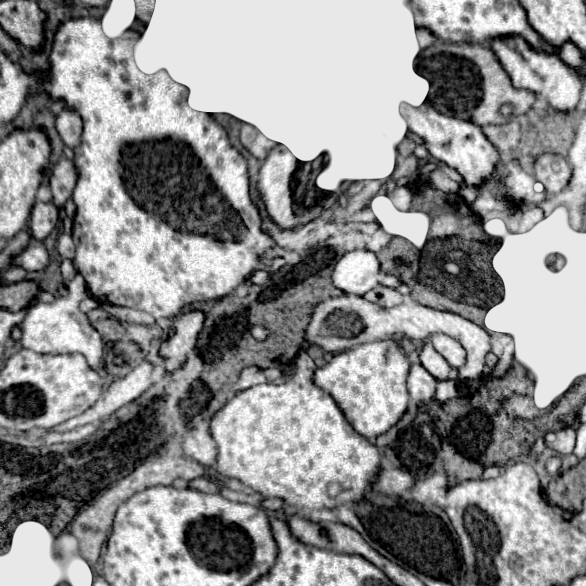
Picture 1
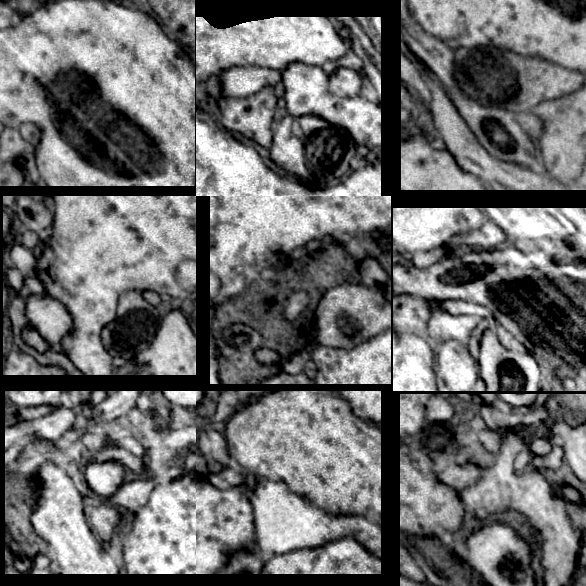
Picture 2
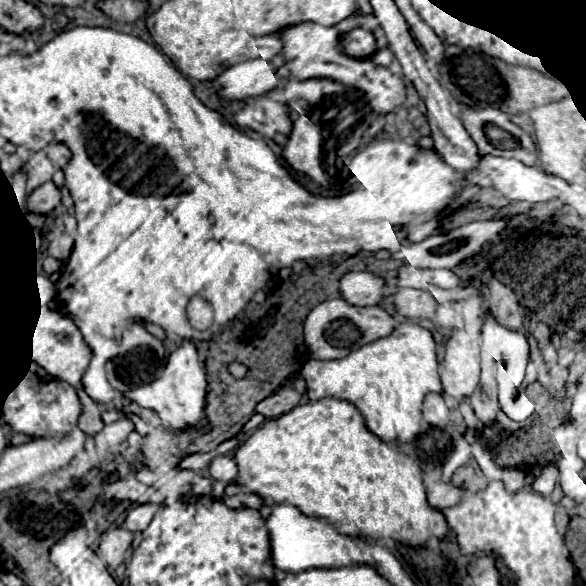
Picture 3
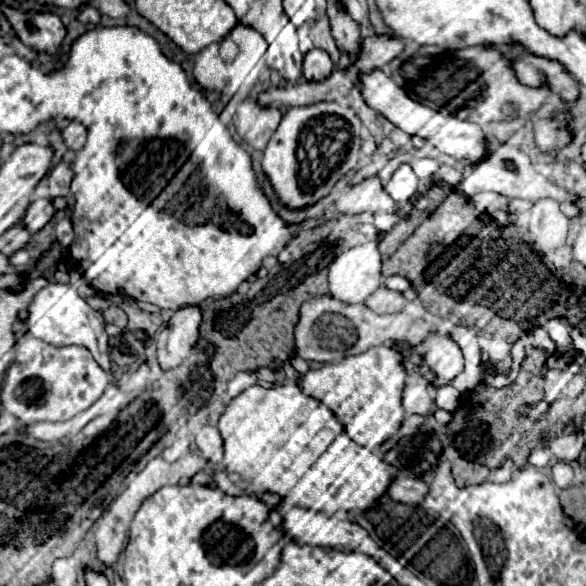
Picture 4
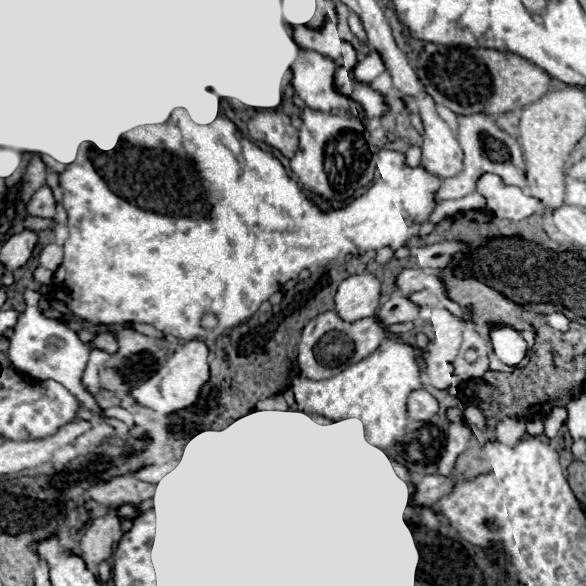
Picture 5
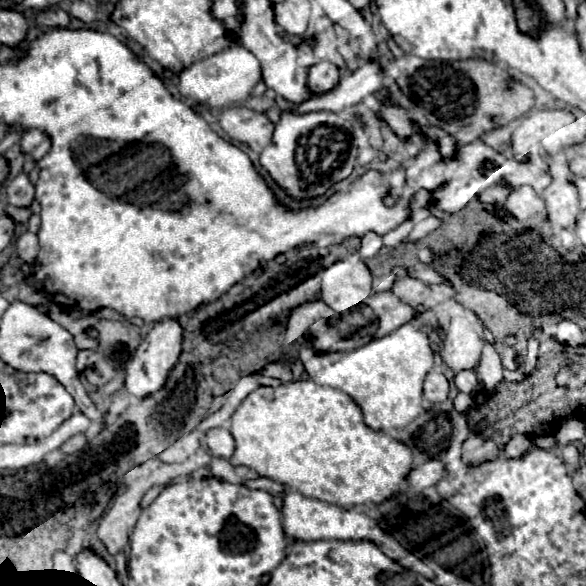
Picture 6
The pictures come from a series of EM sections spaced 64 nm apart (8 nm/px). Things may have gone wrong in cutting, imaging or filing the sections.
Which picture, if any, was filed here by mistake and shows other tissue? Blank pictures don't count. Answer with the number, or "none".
none

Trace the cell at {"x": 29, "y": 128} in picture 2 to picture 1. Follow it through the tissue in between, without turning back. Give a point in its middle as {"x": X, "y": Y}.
{"x": 69, "y": 128}

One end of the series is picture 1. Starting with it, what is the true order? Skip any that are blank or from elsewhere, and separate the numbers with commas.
1, 4, 6, 5, 3, 2

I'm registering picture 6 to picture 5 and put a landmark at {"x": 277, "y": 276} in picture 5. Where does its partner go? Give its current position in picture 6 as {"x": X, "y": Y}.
{"x": 250, "y": 261}

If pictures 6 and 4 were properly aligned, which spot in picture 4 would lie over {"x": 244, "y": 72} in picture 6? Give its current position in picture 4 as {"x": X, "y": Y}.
{"x": 255, "y": 54}

